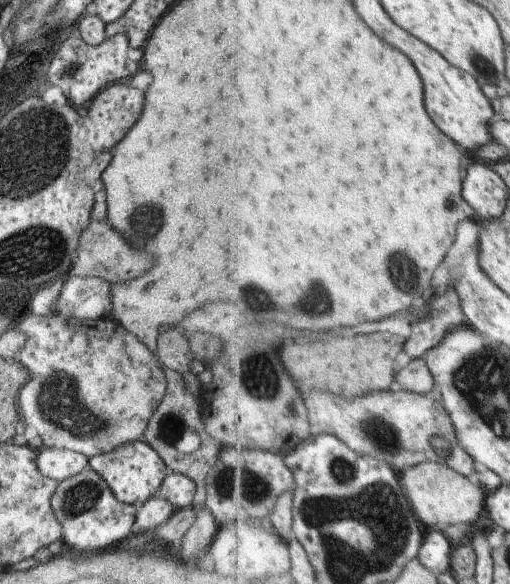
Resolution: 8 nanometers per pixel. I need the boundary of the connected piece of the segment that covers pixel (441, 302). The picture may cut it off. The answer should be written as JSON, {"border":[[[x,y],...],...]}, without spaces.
{"border":[[[447,284],[446,292],[432,297],[433,312],[429,318],[412,324],[413,331],[404,346],[404,352],[412,359],[424,358],[426,352],[441,344],[445,334],[464,324],[459,294],[455,286]]]}

